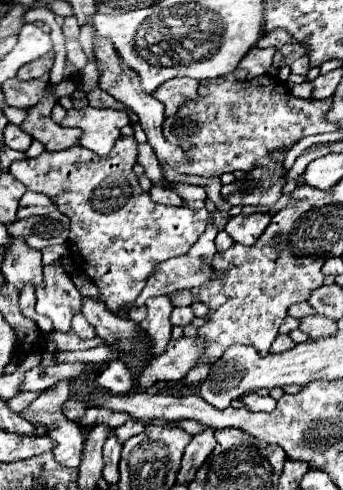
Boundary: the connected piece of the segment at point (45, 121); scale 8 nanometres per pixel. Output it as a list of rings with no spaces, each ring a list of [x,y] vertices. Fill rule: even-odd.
[[[48,85],[42,91],[38,105],[34,105],[26,111],[28,115],[20,125],[28,135],[42,141],[48,151],[62,151],[62,149],[80,145],[80,137],[82,137],[80,129],[66,129],[66,127],[56,125],[50,119],[50,111],[56,103],[58,103],[58,97],[56,97],[54,89]]]

